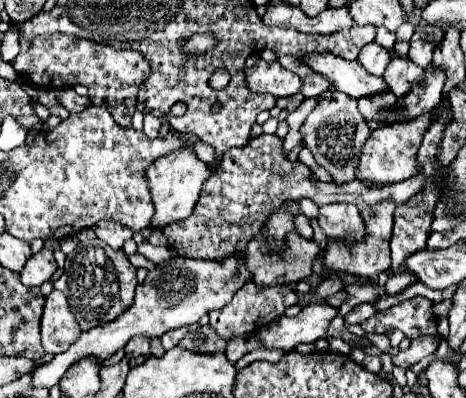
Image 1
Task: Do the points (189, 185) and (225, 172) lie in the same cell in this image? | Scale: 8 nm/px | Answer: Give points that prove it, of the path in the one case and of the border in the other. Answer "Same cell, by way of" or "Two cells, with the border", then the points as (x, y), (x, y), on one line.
Two cells, with the border (162, 228), (172, 224), (174, 221), (186, 220), (192, 214), (200, 198), (204, 183), (210, 178), (213, 170)

